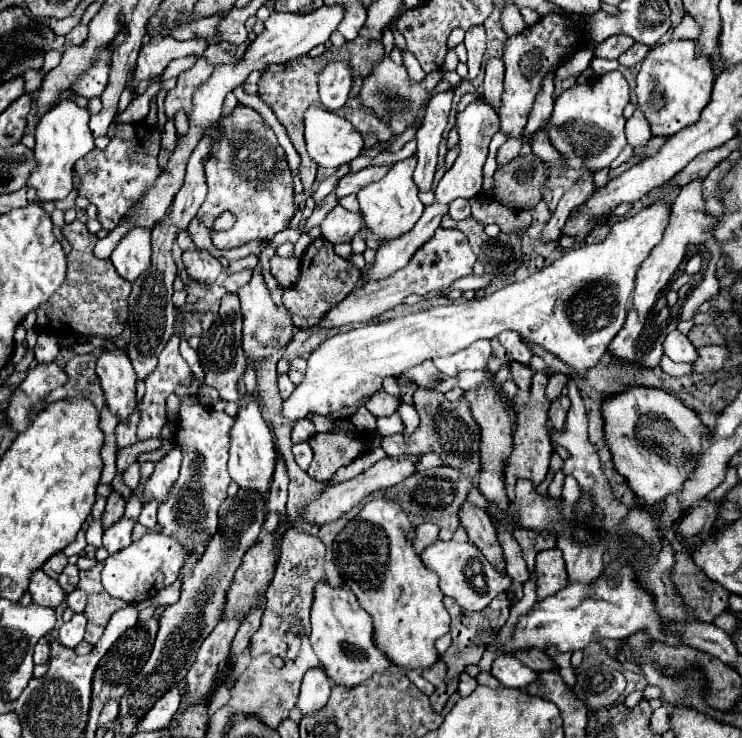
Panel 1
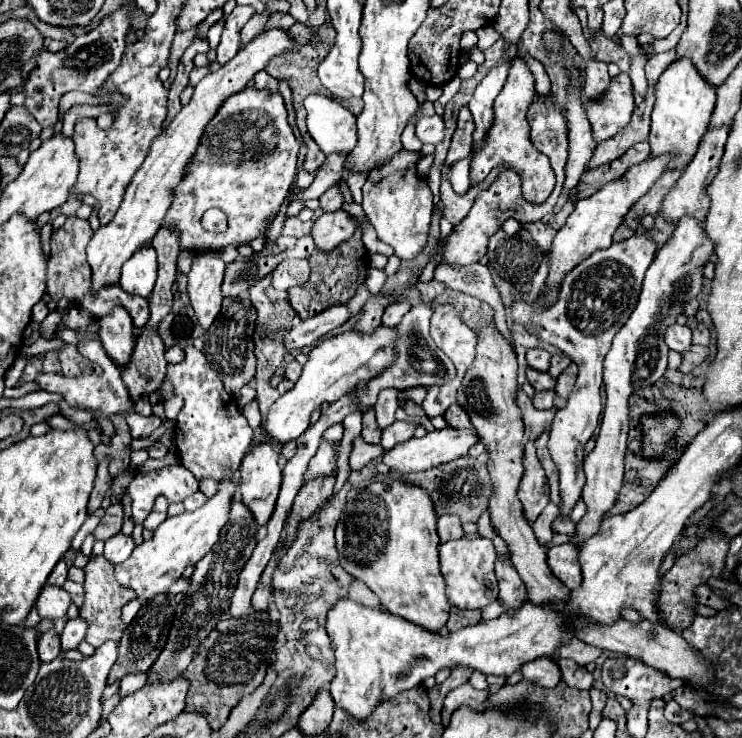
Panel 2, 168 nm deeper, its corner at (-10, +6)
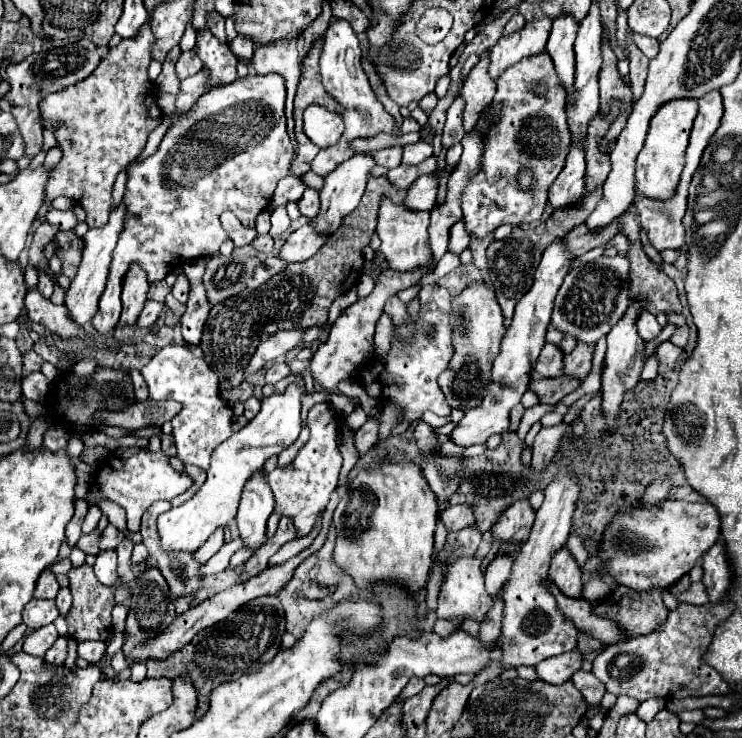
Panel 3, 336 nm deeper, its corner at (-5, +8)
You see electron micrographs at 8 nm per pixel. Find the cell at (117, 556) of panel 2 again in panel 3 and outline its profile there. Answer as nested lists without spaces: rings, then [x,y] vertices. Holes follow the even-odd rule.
[[[102,551],[96,557],[94,573],[98,575],[98,581],[102,585],[106,585],[106,587],[116,585],[116,581],[118,581],[118,573],[116,573],[116,551]]]

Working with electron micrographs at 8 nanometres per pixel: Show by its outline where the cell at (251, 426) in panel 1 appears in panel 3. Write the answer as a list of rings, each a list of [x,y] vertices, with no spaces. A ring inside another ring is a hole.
[[[258,471],[244,487],[236,525],[240,539],[248,549],[260,549],[266,541],[266,521],[274,511],[274,495],[266,477]]]

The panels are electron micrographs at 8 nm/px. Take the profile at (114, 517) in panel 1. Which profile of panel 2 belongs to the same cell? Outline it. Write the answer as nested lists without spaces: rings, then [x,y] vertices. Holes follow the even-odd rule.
[[[113,503],[105,511],[105,515],[101,517],[101,521],[99,521],[97,529],[95,529],[95,539],[107,541],[109,537],[113,537],[115,533],[121,531],[121,525],[123,525],[123,505]]]

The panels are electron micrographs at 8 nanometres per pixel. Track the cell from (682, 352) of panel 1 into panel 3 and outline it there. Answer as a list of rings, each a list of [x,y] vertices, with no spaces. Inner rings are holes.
[[[642,311],[642,315],[638,317],[638,335],[642,335],[642,339],[646,341],[652,341],[656,339],[656,335],[660,335],[662,327],[658,325],[656,317],[648,311]]]

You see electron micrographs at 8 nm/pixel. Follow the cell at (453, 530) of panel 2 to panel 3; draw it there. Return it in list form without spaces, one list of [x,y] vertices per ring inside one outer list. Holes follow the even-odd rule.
[[[462,503],[462,505],[450,505],[444,513],[442,513],[442,523],[446,525],[448,531],[460,531],[462,527],[474,525],[474,511],[472,505]]]

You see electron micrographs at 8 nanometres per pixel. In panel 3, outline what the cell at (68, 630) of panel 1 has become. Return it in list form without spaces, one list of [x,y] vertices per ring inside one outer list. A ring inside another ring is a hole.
[[[58,637],[56,643],[46,651],[44,661],[50,665],[62,665],[66,659],[66,641],[68,641],[68,637]]]

